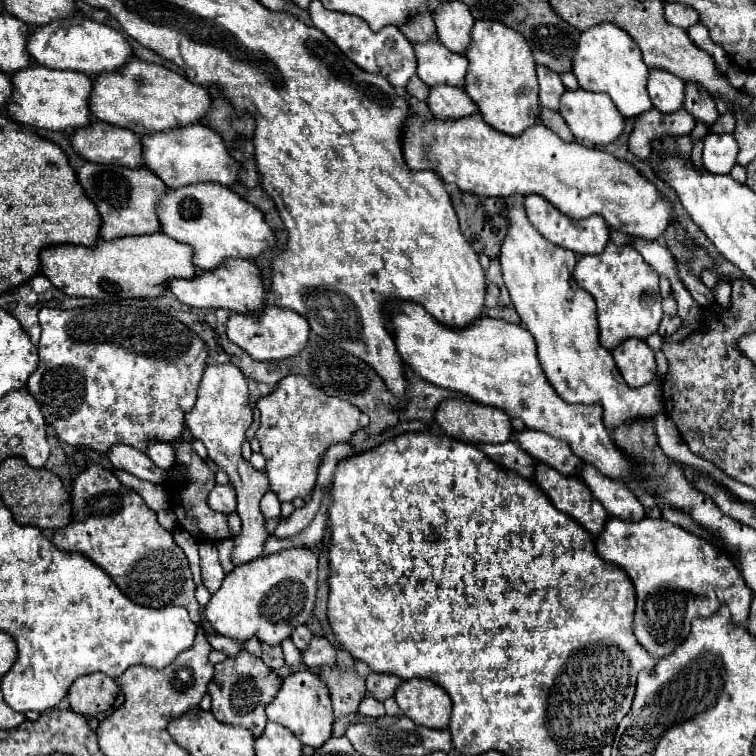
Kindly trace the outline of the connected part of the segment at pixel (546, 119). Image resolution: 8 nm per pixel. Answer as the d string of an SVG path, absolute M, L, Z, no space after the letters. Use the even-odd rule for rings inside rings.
M541 108L541 110L539 110L539 120L543 122L543 126L547 126L549 130L553 130L553 132L555 132L559 138L563 138L565 142L575 140L573 134L571 134L571 130L567 128L567 124L565 124L565 120L561 118L559 112L555 112L555 110L547 110L547 108Z

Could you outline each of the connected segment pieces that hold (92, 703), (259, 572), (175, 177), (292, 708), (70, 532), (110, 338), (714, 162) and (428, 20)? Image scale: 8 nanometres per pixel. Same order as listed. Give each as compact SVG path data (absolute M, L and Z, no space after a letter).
M89 674L73 682L69 690L71 708L83 716L97 716L107 712L119 694L119 684L105 674Z
M295 546L263 556L247 566L229 572L205 606L205 618L213 630L233 640L257 636L269 646L279 646L291 636L295 626L305 624L313 616L317 594L317 554L311 548Z
M203 124L181 126L179 130L165 130L163 134L147 134L141 138L141 150L143 164L159 176L167 188L179 188L195 182L217 182L223 186L237 182L239 164L227 154L219 134Z
M299 670L283 678L283 688L279 690L277 698L267 706L267 718L289 728L305 746L319 748L331 738L333 730L333 708L331 708L331 694L327 684L309 670Z
M93 464L75 478L71 500L73 500L73 510L75 510L73 522L57 530L57 534L53 536L53 544L59 550L81 552L83 556L93 560L99 568L103 568L113 578L113 582L121 588L121 592L127 598L131 598L135 604L151 606L151 608L163 608L169 604L183 606L189 610L189 616L193 618L193 622L203 628L203 618L199 612L199 604L195 600L195 584L189 570L189 562L183 550L175 544L173 534L159 526L155 512L143 502L143 498L137 492L123 486L111 468Z
M143 298L143 300L121 300L121 302L99 302L97 310L55 310L55 308L43 308L39 312L39 324L43 328L41 332L41 342L39 342L39 360L43 364L37 366L37 370L31 374L27 382L27 390L33 394L33 398L39 402L41 412L45 416L45 422L57 432L59 440L71 444L71 446L81 446L89 448L101 454L107 454L107 450L115 444L127 444L133 446L141 452L147 450L149 442L167 442L173 444L181 438L185 430L185 420L183 416L195 406L197 400L197 386L201 382L203 370L207 366L207 356L209 348L207 344L193 332L189 330L183 322L175 320L169 314L157 312L159 308L153 306L153 298Z
M707 134L703 148L703 166L713 174L729 174L737 158L737 142L733 134Z
M415 14L415 18L411 18L411 22L407 22L407 26L399 26L399 30L411 42L437 40L437 30L435 30L435 22L433 22L431 14Z

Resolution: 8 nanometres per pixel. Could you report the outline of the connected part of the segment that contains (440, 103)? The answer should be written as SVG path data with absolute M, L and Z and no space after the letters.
M447 84L429 88L427 106L437 118L465 118L477 112L477 106L461 88Z

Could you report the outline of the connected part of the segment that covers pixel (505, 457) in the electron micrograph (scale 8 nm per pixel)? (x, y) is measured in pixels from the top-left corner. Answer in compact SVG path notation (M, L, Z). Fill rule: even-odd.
M513 440L491 446L491 444L481 444L479 450L487 454L487 458L493 458L501 466L507 466L507 470L515 470L517 474L525 478L533 478L535 472L535 460Z

